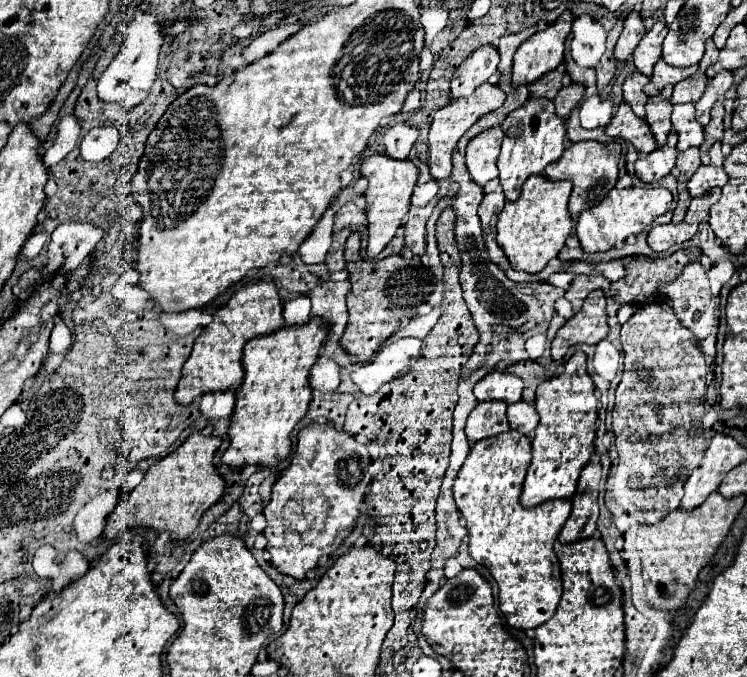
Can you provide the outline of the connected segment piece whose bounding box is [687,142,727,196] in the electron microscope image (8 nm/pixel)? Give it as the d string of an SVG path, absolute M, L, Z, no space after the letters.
M721 142L713 144L711 148L711 164L699 166L699 170L691 176L687 182L687 190L691 196L701 196L709 192L715 186L725 186L727 174L723 170L723 154L721 154Z

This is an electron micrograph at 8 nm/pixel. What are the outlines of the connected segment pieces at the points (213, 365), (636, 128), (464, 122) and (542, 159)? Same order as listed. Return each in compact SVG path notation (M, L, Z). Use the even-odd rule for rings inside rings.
M253 282L235 292L235 296L213 314L213 322L203 328L203 334L195 340L189 360L183 364L181 380L175 390L175 400L179 404L191 404L197 396L207 392L237 390L243 382L243 346L253 336L263 332L275 332L285 326L283 302L279 290L273 282Z
M625 102L617 108L617 112L611 118L611 122L607 124L605 132L609 136L619 136L619 138L629 140L643 154L649 154L649 152L653 152L657 148L657 140L651 134L649 124L643 118L637 118L633 114L631 106L625 104Z
M485 82L471 96L451 100L447 106L439 108L433 114L433 122L431 122L431 130L429 130L429 168L431 168L431 176L435 180L443 180L451 174L451 152L457 146L459 138L475 124L477 118L481 118L483 114L487 114L491 110L497 110L499 106L503 106L503 102L505 102L505 92L501 92L501 88L497 84Z
M529 98L521 108L513 110L501 124L505 136L497 160L499 182L507 200L517 200L523 182L531 174L543 174L545 166L559 160L565 146L565 118L555 114L555 102L549 98Z

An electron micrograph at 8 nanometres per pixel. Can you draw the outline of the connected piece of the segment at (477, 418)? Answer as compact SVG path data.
M499 400L479 402L467 418L465 434L467 434L469 442L479 442L483 438L507 432L509 422L507 422L505 410L507 410L507 404L499 402Z

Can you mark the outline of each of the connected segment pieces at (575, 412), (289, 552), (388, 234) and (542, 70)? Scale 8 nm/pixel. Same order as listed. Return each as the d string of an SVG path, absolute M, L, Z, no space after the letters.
M575 352L567 360L563 374L543 380L537 386L535 410L541 420L531 440L533 462L523 482L523 494L521 494L523 508L533 508L553 498L573 498L579 472L593 454L597 398L593 380L589 378L585 368L585 358L587 356L583 352Z
M333 426L303 428L297 438L299 440L295 454L291 456L291 464L273 484L271 500L263 508L263 514L267 518L267 528L263 534L267 538L267 552L271 554L271 564L281 574L305 578L305 574L315 568L321 556L333 554L339 544L353 532L359 518L359 504L363 502L365 490L371 482L371 474L367 472L371 458L363 444L359 444L353 436L347 436L343 430L335 430Z
M375 154L371 158L365 158L361 164L361 174L369 180L369 186L365 190L367 198L367 230L369 230L369 246L367 254L369 258L375 258L395 236L397 228L403 224L403 218L407 216L409 204L411 204L411 192L417 184L419 170L411 160L393 160L385 154Z
M565 10L553 24L535 32L521 44L521 48L517 48L513 58L513 86L531 84L559 66L565 52L565 40L571 32L571 22L573 14Z

